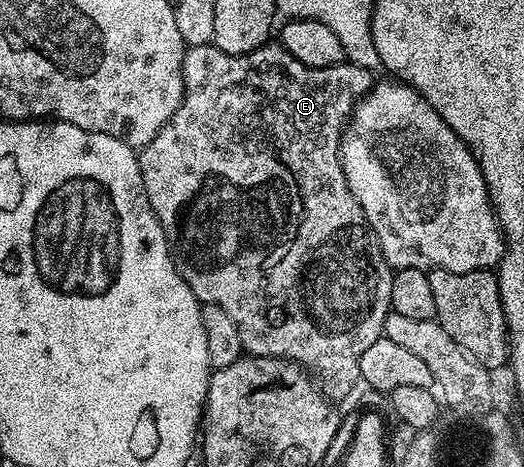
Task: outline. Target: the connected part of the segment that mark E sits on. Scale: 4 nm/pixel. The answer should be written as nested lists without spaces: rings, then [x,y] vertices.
[[[278,42],[264,43],[242,56],[224,54],[224,50],[213,43],[192,46],[184,54],[184,94],[176,114],[172,114],[160,134],[156,134],[156,138],[152,138],[152,142],[148,142],[148,146],[138,152],[138,165],[148,202],[170,243],[174,266],[184,282],[188,282],[199,304],[220,306],[220,310],[225,310],[232,317],[232,322],[236,322],[236,330],[240,330],[242,347],[249,355],[291,360],[319,377],[327,376],[342,392],[348,391],[350,379],[358,376],[360,354],[364,354],[372,342],[383,339],[382,327],[384,318],[390,312],[392,278],[395,274],[395,269],[391,268],[380,250],[368,218],[364,218],[360,202],[356,202],[352,190],[348,190],[340,155],[342,133],[346,131],[355,104],[374,87],[374,75],[371,69],[349,62],[333,64],[327,68],[304,66],[304,62],[288,54],[288,50]]]

